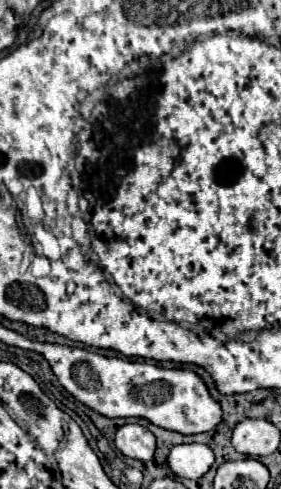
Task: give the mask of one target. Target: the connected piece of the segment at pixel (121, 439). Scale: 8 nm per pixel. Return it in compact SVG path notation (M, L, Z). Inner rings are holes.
M130 423L130 425L122 425L116 431L116 447L120 449L120 453L124 453L126 457L132 459L140 459L140 461L150 461L156 449L156 439L154 435L138 425L138 423Z

